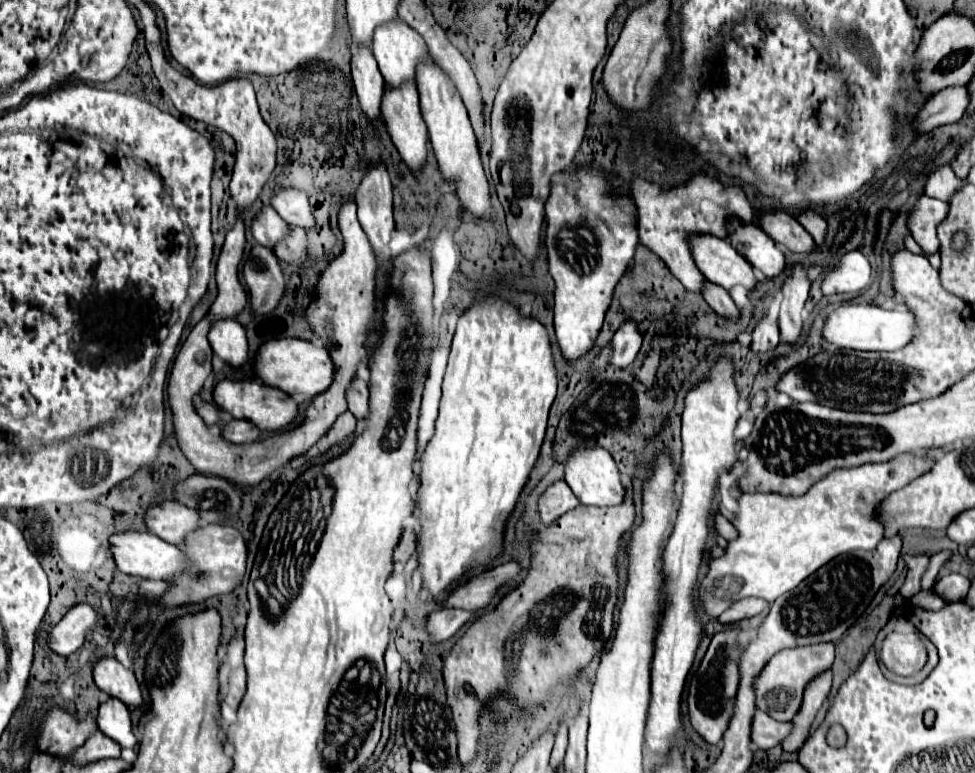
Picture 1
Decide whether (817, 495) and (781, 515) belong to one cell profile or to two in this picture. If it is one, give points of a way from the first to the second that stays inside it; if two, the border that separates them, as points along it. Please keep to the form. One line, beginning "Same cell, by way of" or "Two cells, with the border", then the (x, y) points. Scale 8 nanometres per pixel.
Same cell, by way of (799, 506)

